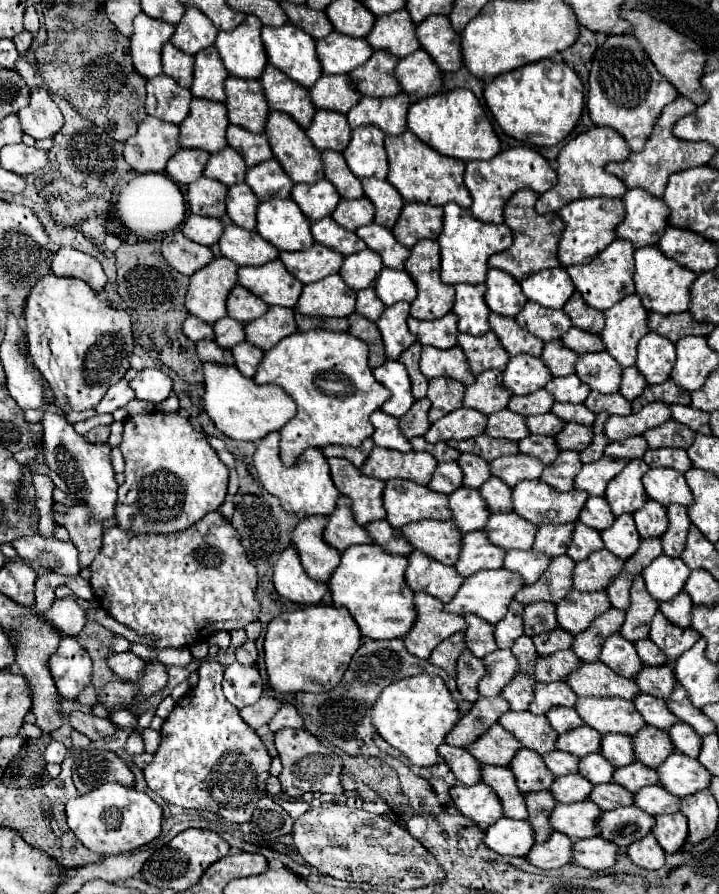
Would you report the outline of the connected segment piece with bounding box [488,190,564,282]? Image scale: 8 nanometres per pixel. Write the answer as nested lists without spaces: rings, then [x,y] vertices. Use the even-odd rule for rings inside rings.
[[[520,190],[508,200],[506,210],[504,210],[504,218],[506,218],[506,224],[514,232],[514,244],[508,250],[504,250],[502,254],[494,254],[488,262],[490,268],[506,270],[518,282],[522,282],[524,278],[528,278],[530,274],[536,274],[540,270],[560,266],[558,242],[560,242],[560,234],[564,230],[564,222],[558,214],[538,214],[534,210],[538,196],[540,194],[534,190]]]

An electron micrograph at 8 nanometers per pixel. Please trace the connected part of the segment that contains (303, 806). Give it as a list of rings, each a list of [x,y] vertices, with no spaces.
[[[271,797],[274,802],[277,804],[280,804],[280,806],[284,806],[286,810],[288,810],[288,814],[296,820],[296,818],[300,818],[308,808],[310,808],[310,804],[306,804],[306,802],[302,802],[302,800],[296,800],[296,802],[288,802],[284,801],[282,799],[277,799],[274,797]]]

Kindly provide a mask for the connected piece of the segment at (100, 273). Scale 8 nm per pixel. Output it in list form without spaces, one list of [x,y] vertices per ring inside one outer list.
[[[60,248],[52,260],[52,272],[56,276],[80,278],[88,282],[96,292],[100,292],[106,284],[106,274],[100,262],[94,256],[88,256],[74,248]]]

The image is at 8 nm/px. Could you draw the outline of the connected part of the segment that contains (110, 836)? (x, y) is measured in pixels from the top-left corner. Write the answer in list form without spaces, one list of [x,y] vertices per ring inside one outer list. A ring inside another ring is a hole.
[[[108,782],[84,796],[68,800],[66,818],[76,838],[80,838],[88,850],[102,856],[136,850],[162,832],[162,808],[148,794],[116,782]]]

